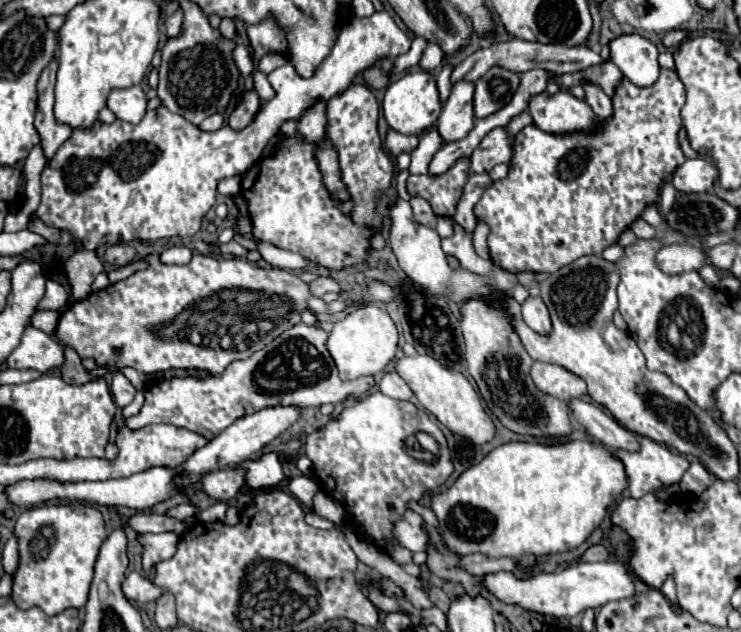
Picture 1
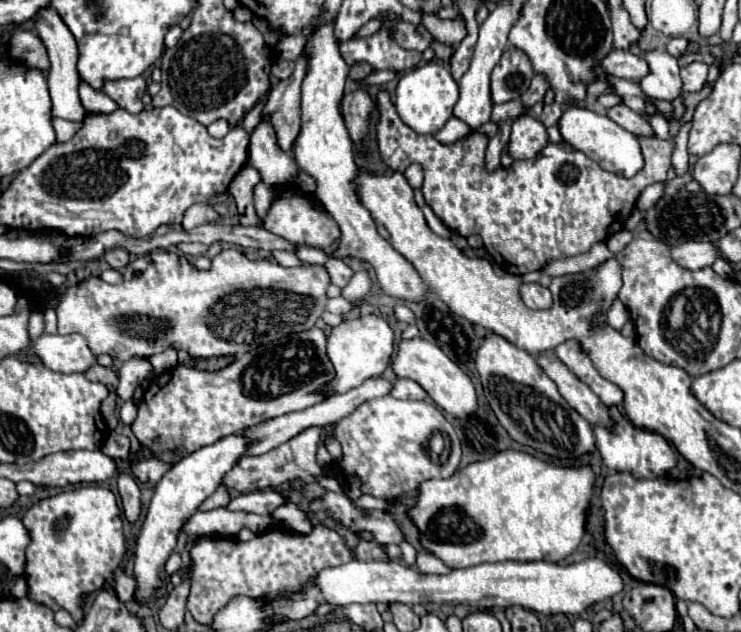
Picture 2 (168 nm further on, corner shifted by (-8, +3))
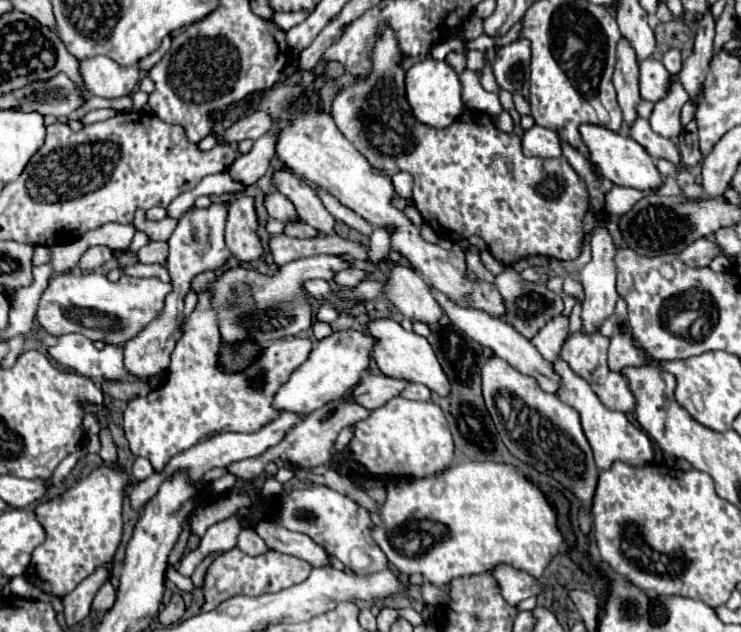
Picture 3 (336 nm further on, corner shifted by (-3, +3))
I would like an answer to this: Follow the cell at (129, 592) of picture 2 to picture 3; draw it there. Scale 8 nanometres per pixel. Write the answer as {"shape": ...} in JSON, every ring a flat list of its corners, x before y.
{"shape":[[107,582,95,594,95,598,93,598,93,610,107,612,113,606,113,602,115,602,115,588,111,586,111,582]]}

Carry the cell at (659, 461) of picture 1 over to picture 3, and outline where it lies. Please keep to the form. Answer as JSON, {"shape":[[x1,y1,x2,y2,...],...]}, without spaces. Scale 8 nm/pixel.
{"shape":[[561,358,555,360,553,362,553,370,561,376,561,392,557,392,557,396,559,396,561,402,565,402,565,404,569,402,569,406,573,406,579,412,581,426,583,426,585,438,587,438,587,442,589,442,589,446,593,450,597,468,607,470,607,468,611,468,611,464,615,460,627,462,631,466,645,466,645,464,653,462,651,440,639,426,635,426,631,420,627,420,625,414,611,412,609,408,605,408,601,404,601,400,597,398,597,394,591,390,589,382,583,380,581,376,577,376,569,368,569,364,565,364,565,360,561,360]]}

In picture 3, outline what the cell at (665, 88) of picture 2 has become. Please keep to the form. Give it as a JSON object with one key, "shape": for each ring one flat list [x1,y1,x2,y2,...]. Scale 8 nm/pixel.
{"shape":[[675,80,663,100,655,104,655,110,649,118,653,132,657,132,663,138,677,138,683,130,681,126,681,108,689,100,687,92,683,90,681,82]]}

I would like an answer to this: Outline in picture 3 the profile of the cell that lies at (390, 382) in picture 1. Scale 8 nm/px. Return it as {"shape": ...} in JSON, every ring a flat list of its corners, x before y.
{"shape":[[409,384,403,392,401,392,403,398,409,398,409,400,431,400,431,390,423,384]]}

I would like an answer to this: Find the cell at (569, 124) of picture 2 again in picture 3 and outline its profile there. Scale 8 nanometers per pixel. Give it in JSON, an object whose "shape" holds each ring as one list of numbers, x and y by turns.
{"shape":[[583,124,579,128,579,132,583,136,583,142,589,148,593,164,613,184,625,186,625,188,635,188,635,190,641,190,641,192,655,192,663,186,665,180,659,174,655,160,635,140,621,136,621,134,615,134,615,132,609,132,607,128,601,128,601,126,591,126,591,124]]}

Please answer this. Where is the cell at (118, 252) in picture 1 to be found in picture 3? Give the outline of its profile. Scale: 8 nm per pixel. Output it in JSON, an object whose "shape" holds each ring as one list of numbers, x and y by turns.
{"shape":[[93,246,93,248,89,248,89,250,81,256,79,268,91,272,91,270,101,268,101,266,103,266,105,262,109,262,111,258,113,258,113,254,111,254,111,250,109,250,107,246]]}

